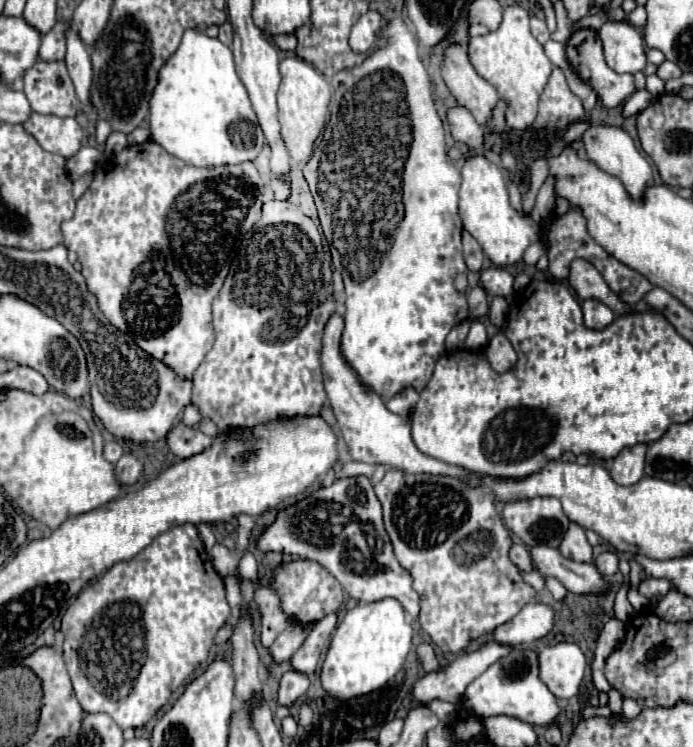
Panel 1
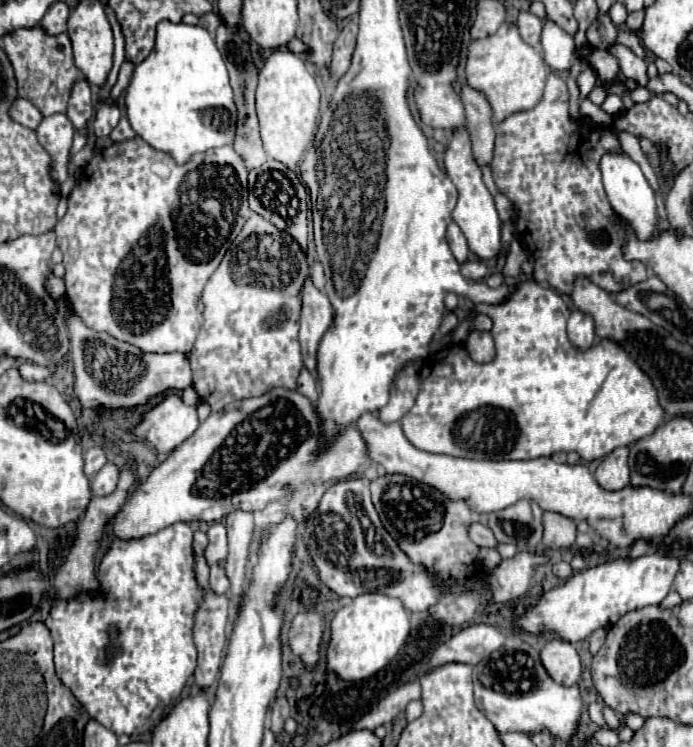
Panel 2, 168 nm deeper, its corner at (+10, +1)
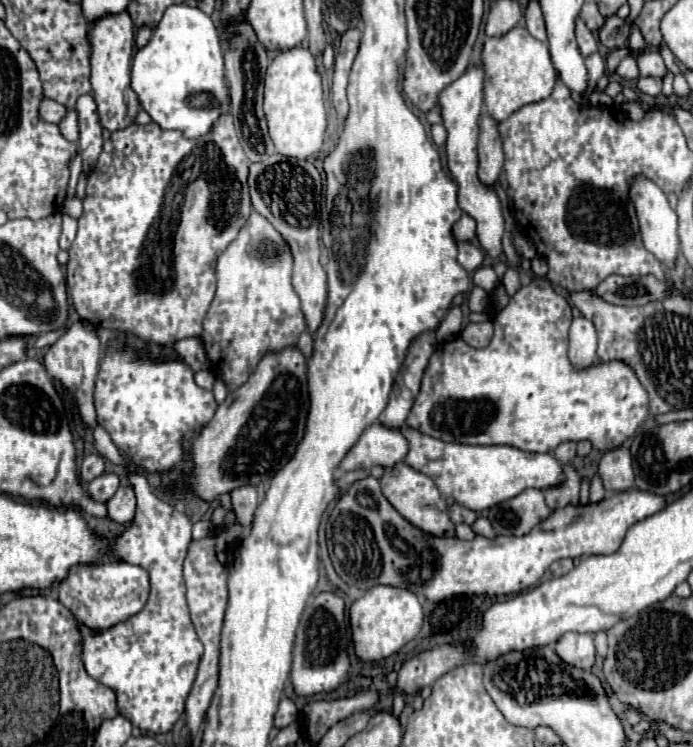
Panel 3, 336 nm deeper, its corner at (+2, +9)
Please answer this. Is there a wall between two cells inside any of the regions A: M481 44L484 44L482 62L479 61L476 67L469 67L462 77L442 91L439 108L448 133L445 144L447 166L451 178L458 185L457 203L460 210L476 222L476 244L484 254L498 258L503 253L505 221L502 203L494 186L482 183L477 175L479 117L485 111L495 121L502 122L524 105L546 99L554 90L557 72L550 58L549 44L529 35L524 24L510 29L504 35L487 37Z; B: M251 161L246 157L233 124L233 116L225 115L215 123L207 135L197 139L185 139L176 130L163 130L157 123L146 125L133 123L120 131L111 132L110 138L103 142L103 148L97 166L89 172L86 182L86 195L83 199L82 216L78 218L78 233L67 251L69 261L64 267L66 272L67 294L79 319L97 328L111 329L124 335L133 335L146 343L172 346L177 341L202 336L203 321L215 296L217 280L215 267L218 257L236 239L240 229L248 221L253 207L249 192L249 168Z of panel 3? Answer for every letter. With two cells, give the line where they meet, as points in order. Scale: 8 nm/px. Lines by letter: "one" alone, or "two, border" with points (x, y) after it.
A: two, border (479, 63), (483, 72), (482, 103), (484, 110)
B: one

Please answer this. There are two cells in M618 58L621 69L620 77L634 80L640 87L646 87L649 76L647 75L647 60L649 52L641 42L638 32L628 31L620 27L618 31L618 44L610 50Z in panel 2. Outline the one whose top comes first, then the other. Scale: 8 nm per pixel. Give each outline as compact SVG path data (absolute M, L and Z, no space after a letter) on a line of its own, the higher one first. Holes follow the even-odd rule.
M624 26L620 27L618 31L618 44L628 47L636 56L642 59L648 58L649 52L642 44L638 32L628 31Z
M623 44L614 45L610 53L618 58L621 69L620 77L626 80L634 80L640 87L646 87L649 76L647 75L647 60L636 56L628 47Z

